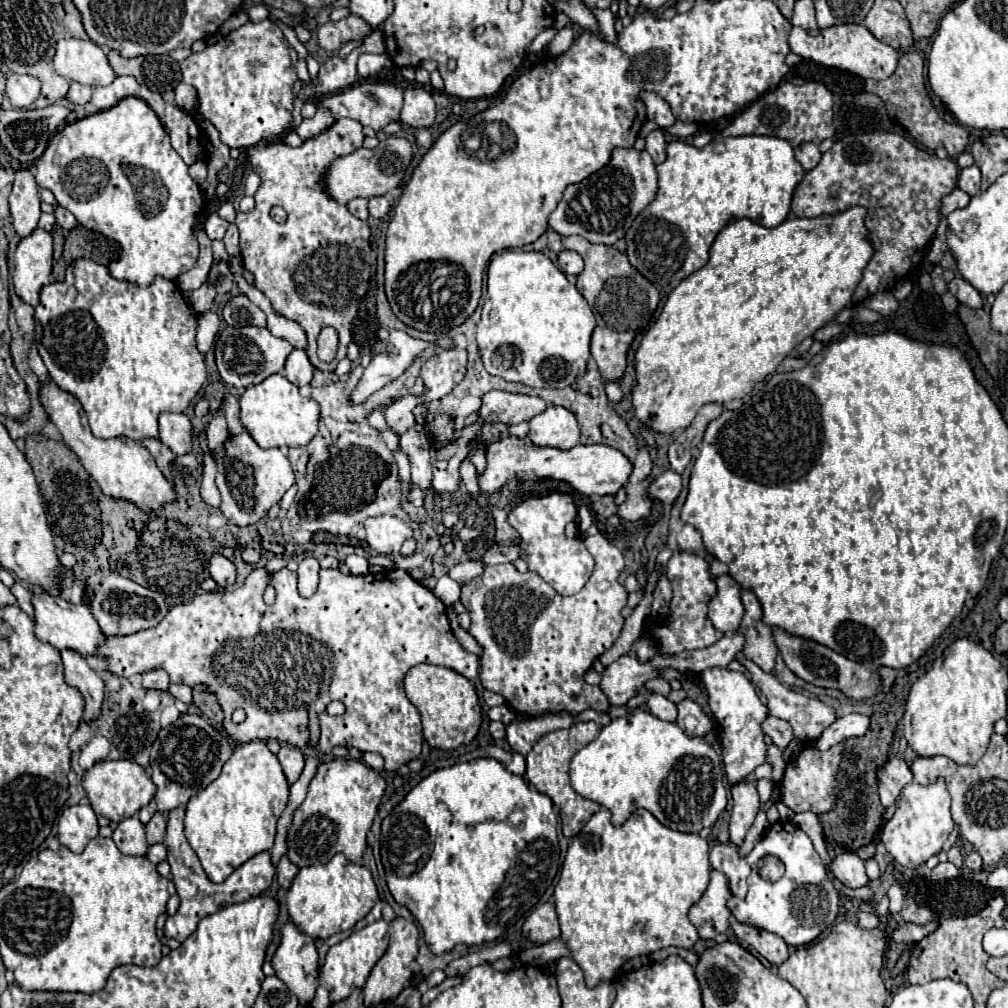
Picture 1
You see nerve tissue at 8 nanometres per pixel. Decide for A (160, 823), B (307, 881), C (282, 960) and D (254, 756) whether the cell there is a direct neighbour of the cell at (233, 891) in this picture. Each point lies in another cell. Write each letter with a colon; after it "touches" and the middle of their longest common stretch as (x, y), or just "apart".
A: touches (166, 828)
B: apart
C: apart
D: touches (200, 861)

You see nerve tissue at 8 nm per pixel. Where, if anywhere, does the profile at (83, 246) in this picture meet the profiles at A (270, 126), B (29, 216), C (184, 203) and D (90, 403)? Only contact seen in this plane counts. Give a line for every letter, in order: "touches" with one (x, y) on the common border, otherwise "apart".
A: apart
B: apart
C: touches (105, 236)
D: touches (75, 260)

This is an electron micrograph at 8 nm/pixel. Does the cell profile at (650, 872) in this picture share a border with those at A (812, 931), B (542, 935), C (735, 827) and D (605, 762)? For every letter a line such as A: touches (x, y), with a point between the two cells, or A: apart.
A: touches (709, 856)
B: touches (557, 917)
C: apart
D: touches (652, 814)

